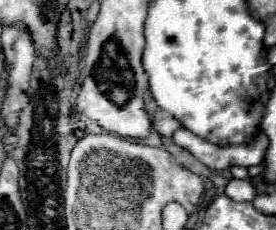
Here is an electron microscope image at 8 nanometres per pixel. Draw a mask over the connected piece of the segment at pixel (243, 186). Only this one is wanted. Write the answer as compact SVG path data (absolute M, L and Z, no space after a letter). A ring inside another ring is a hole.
M229 180L229 184L225 186L225 196L231 200L247 200L251 202L257 196L257 190L253 188L253 184L249 180Z

